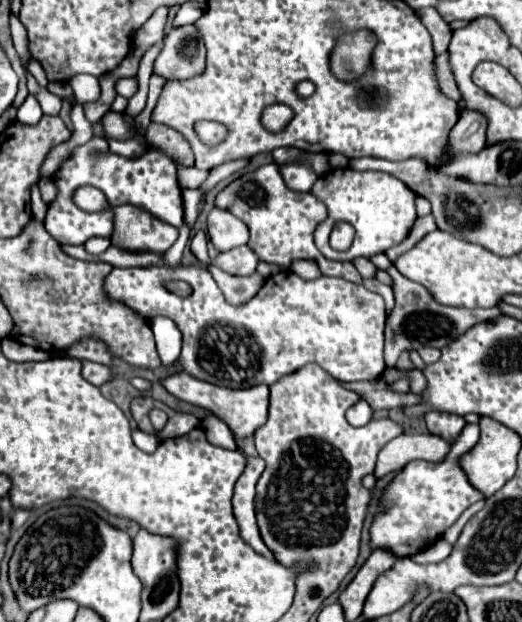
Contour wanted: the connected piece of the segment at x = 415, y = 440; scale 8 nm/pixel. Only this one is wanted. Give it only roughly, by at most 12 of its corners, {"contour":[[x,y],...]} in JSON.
{"contour":[[403,433],[380,450],[374,476],[410,460],[444,460],[439,436]]}

